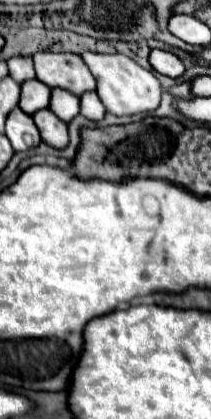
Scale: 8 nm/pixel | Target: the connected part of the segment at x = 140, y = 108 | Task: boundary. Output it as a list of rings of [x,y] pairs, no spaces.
[[[85,52],[83,60],[97,80],[97,94],[99,94],[101,102],[105,104],[107,112],[111,112],[115,116],[131,116],[131,114],[139,114],[139,112],[153,112],[159,106],[161,90],[163,90],[159,80],[149,70],[145,70],[137,62],[133,62],[129,56]]]

